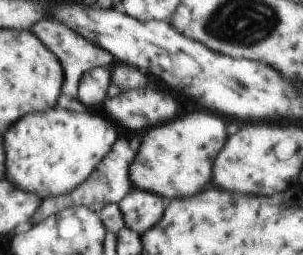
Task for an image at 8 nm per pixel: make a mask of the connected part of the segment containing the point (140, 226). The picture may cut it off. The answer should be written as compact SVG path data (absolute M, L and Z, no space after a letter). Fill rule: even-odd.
M132 188L117 204L125 226L140 236L146 230L150 230L156 222L160 222L164 212L164 200L160 196L138 190L138 188Z

